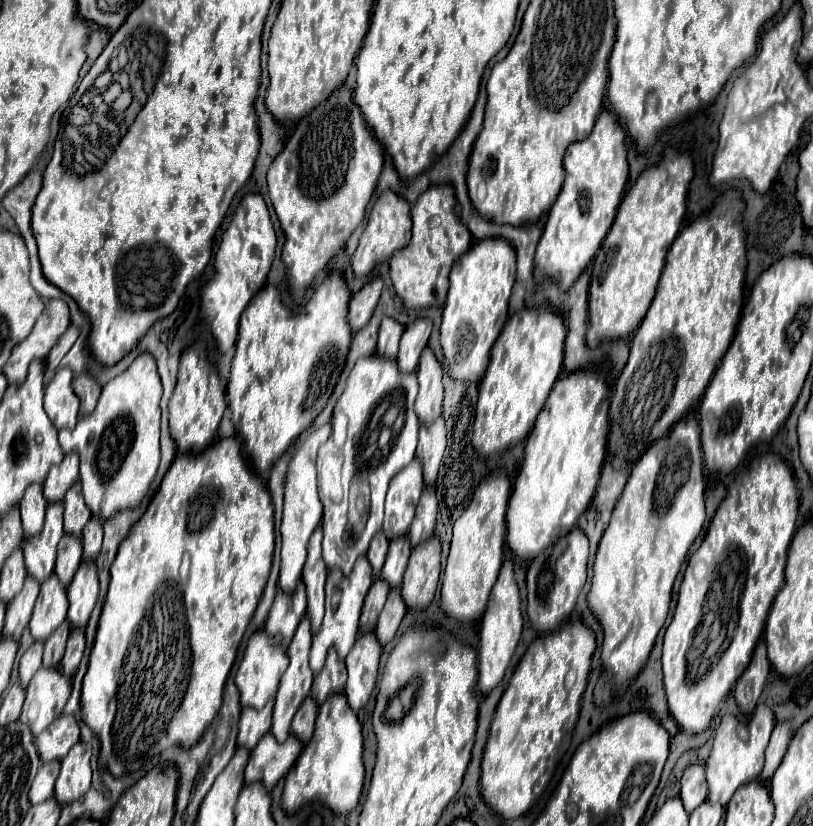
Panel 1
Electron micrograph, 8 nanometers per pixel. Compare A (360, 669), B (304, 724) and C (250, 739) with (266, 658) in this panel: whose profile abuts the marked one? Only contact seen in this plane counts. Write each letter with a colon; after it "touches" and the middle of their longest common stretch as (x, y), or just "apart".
A: apart
B: apart
C: touches (258, 708)

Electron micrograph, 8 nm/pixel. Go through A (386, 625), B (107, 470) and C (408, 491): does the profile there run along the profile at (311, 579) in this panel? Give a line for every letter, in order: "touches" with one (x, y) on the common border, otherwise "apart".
A: apart
B: apart
C: apart

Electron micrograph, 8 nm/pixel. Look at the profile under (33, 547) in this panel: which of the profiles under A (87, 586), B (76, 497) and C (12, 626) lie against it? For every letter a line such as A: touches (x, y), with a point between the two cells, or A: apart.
A: apart
B: touches (62, 517)
C: touches (34, 577)

